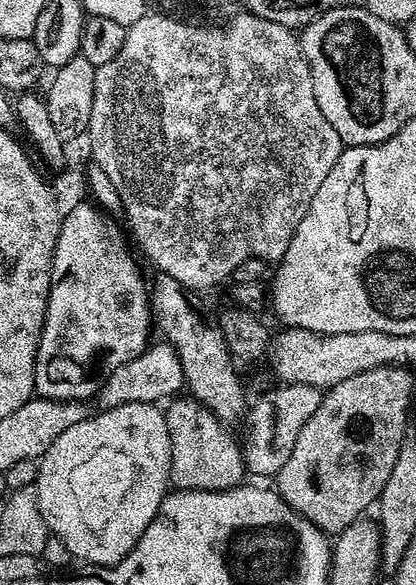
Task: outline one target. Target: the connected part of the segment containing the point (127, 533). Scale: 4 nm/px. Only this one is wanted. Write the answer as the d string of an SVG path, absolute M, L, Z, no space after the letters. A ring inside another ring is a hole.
M152 402L148 404L120 404L111 410L97 411L91 414L88 420L80 420L80 424L72 424L72 428L67 428L62 435L56 436L56 440L52 440L48 452L44 452L42 457L38 459L36 489L40 512L43 514L43 520L46 521L49 533L53 537L59 538L64 544L64 548L68 548L71 559L77 560L79 558L82 562L90 562L86 564L91 567L114 566L120 560L124 560L124 556L128 556L128 552L132 552L132 548L138 543L140 536L144 536L144 528L148 528L148 524L152 524L160 504L171 489L170 437L163 407Z

